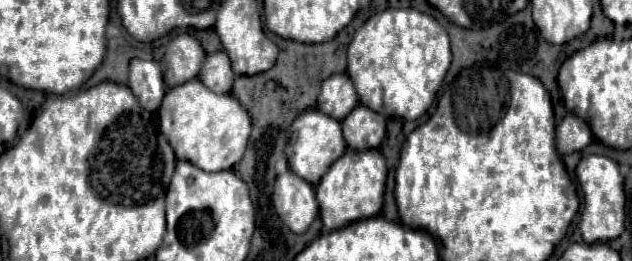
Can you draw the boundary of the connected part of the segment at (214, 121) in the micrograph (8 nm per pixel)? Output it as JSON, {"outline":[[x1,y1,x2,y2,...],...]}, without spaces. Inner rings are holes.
{"outline":[[198,78,170,88,160,106,160,130,178,160,188,160,206,172,230,170,244,156,250,136,250,116,232,94,214,94]]}

